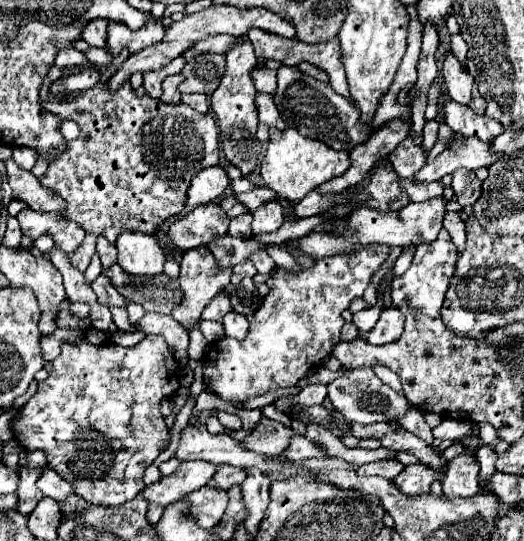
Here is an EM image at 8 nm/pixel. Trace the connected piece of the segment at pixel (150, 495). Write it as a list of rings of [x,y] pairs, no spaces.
[[[184,461],[176,473],[168,477],[160,477],[156,483],[144,487],[142,495],[148,503],[156,503],[166,507],[168,503],[174,503],[176,499],[184,497],[190,491],[200,489],[210,481],[214,475],[216,465],[204,463],[204,461]]]

